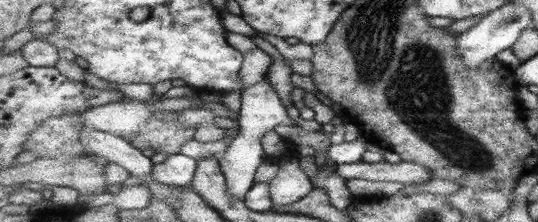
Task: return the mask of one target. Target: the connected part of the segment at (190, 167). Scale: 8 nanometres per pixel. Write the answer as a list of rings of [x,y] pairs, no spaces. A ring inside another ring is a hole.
[[[184,154],[170,155],[163,163],[154,165],[153,177],[162,184],[175,187],[192,186],[199,161]]]

